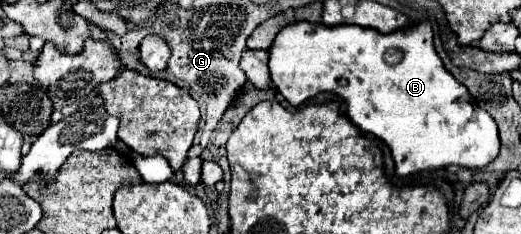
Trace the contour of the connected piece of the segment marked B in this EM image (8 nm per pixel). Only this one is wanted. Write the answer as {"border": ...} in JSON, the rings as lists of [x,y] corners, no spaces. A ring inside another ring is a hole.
{"border":[[[429,20],[389,34],[353,24],[329,28],[297,22],[285,26],[269,50],[269,74],[291,106],[299,106],[319,92],[339,94],[347,102],[351,122],[389,146],[399,176],[451,164],[483,168],[499,154],[495,120],[445,70],[433,48]],[[387,54],[397,54],[401,60],[389,64]]]}

